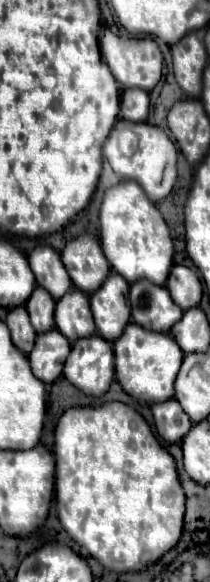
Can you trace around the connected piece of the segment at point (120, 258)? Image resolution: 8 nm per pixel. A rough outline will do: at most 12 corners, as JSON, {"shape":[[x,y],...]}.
{"shape":[[136,182],[106,192],[100,244],[128,284],[166,282],[170,230]]}

